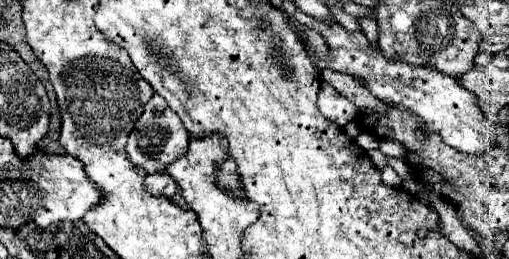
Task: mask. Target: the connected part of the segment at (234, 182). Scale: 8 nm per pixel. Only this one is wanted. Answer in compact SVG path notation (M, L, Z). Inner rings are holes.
M228 157L228 161L220 167L218 181L220 181L220 185L228 187L230 191L236 191L238 195L242 195L242 185L240 185L240 177L238 177L238 165L236 165L236 161L232 157Z

